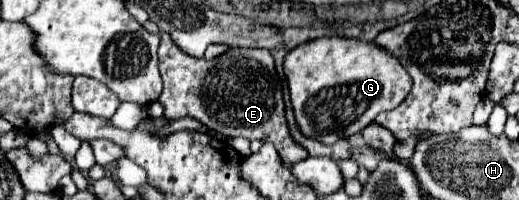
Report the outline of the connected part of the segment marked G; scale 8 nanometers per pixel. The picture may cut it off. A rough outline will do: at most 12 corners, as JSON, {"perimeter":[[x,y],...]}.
{"perimeter":[[298,44],[284,74],[302,134],[324,144],[396,108],[412,78],[386,48]]}

